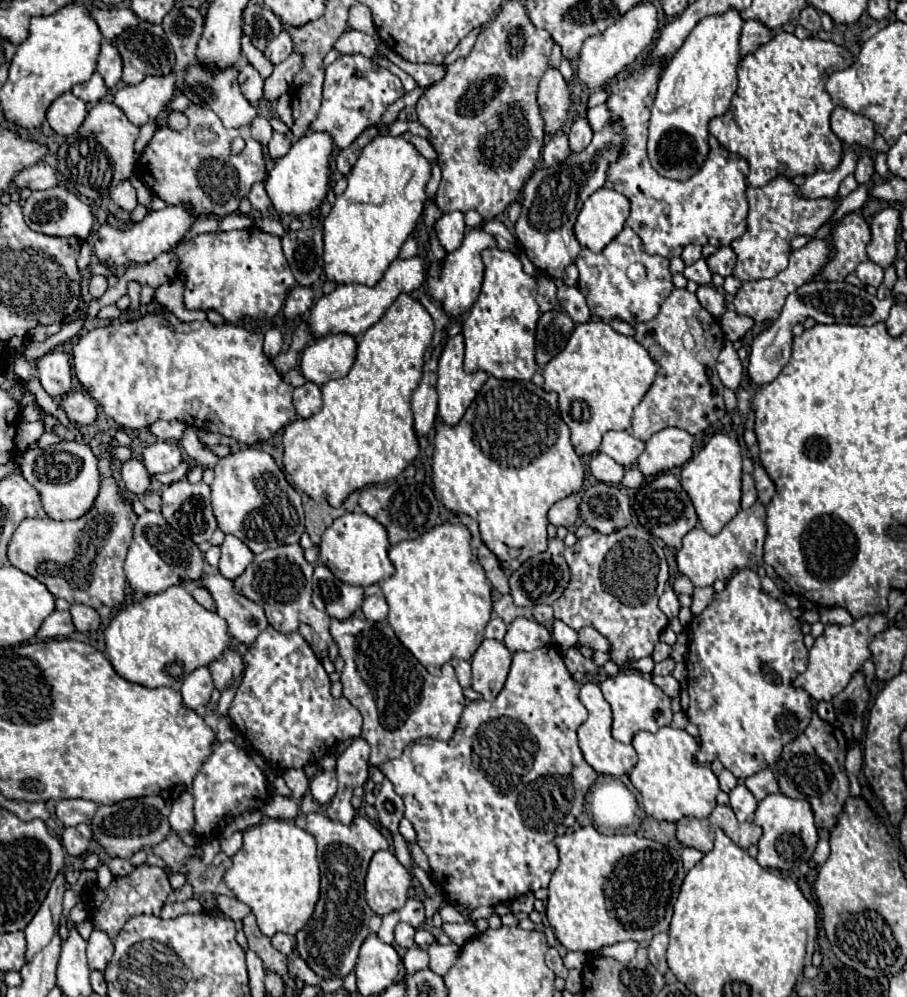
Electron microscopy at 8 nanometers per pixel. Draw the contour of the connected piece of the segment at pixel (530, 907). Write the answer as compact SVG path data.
M528 892L527 894L514 899L511 902L512 906L512 911L513 913L520 913L524 912L526 914L530 914L534 910L534 902L535 902L535 897L533 892Z

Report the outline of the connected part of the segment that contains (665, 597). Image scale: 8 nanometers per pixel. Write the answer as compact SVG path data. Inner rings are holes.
M667 585L667 589L665 589L665 593L659 597L659 607L661 607L661 611L669 617L669 619L673 619L673 617L677 617L677 613L679 613L679 599L677 599L677 595L675 595L675 591Z

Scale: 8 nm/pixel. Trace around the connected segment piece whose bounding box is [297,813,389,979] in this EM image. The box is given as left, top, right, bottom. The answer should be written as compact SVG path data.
M311 813L311 815L307 815L307 831L317 841L317 859L319 859L319 865L321 865L321 897L319 897L315 913L311 917L311 925L307 923L297 933L297 949L299 949L301 959L305 959L307 965L319 977L323 977L323 979L347 977L349 971L353 969L355 961L357 961L357 953L359 953L361 943L369 935L367 923L369 923L369 919L373 915L373 911L365 903L365 893L363 893L363 889L365 889L365 873L367 873L371 857L381 849L389 849L389 841L381 833L381 829L375 827L375 823L371 819L367 819L367 817L363 817L363 815L357 815L351 825L343 825L343 823L335 823L335 821L327 819L321 813Z

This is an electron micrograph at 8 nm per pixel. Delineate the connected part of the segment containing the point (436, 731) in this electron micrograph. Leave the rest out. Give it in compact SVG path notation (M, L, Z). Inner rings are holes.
M331 619L331 635L335 643L339 645L339 655L345 661L345 669L341 673L341 683L343 683L343 695L359 709L363 715L363 731L361 737L371 745L371 765L381 765L383 761L399 757L403 753L405 745L411 745L423 737L435 737L439 741L447 741L453 737L461 711L465 707L465 697L463 689L455 677L453 667L447 663L443 665L441 677L431 677L427 671L421 669L421 663L401 645L393 629L389 627L387 621L367 621L367 619L345 619L337 621Z

